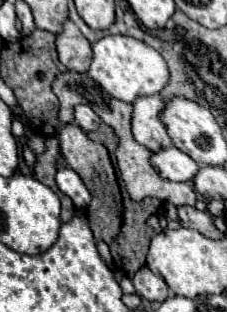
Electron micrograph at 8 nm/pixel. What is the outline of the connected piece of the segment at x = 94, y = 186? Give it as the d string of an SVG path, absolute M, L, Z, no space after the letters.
M77 123L63 125L63 129L59 133L59 149L61 149L61 155L65 157L67 165L83 179L85 187L91 191L93 199L87 207L87 219L89 219L89 227L95 235L95 241L111 243L119 235L119 229L121 229L123 203L121 203L121 191L117 185L115 169L111 165L107 149L101 143L91 141Z

